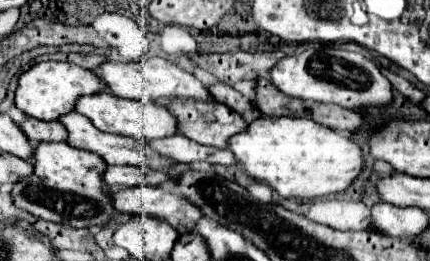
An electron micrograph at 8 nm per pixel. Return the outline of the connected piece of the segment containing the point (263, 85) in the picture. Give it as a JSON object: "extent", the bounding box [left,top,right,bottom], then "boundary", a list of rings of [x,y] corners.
{"extent":[255,77,309,115],"boundary":[[[267,77],[259,79],[255,105],[263,115],[309,115],[305,101],[281,93]]]}

